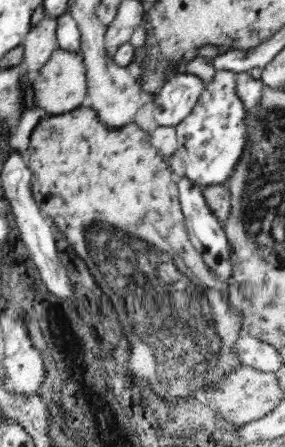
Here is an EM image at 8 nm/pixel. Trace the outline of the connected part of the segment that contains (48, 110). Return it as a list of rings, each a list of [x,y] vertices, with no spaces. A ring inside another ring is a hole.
[[[57,48],[50,54],[50,58],[32,75],[30,88],[34,93],[34,107],[44,111],[46,116],[58,116],[79,108],[79,104],[87,91],[87,72],[81,53],[73,53]]]

